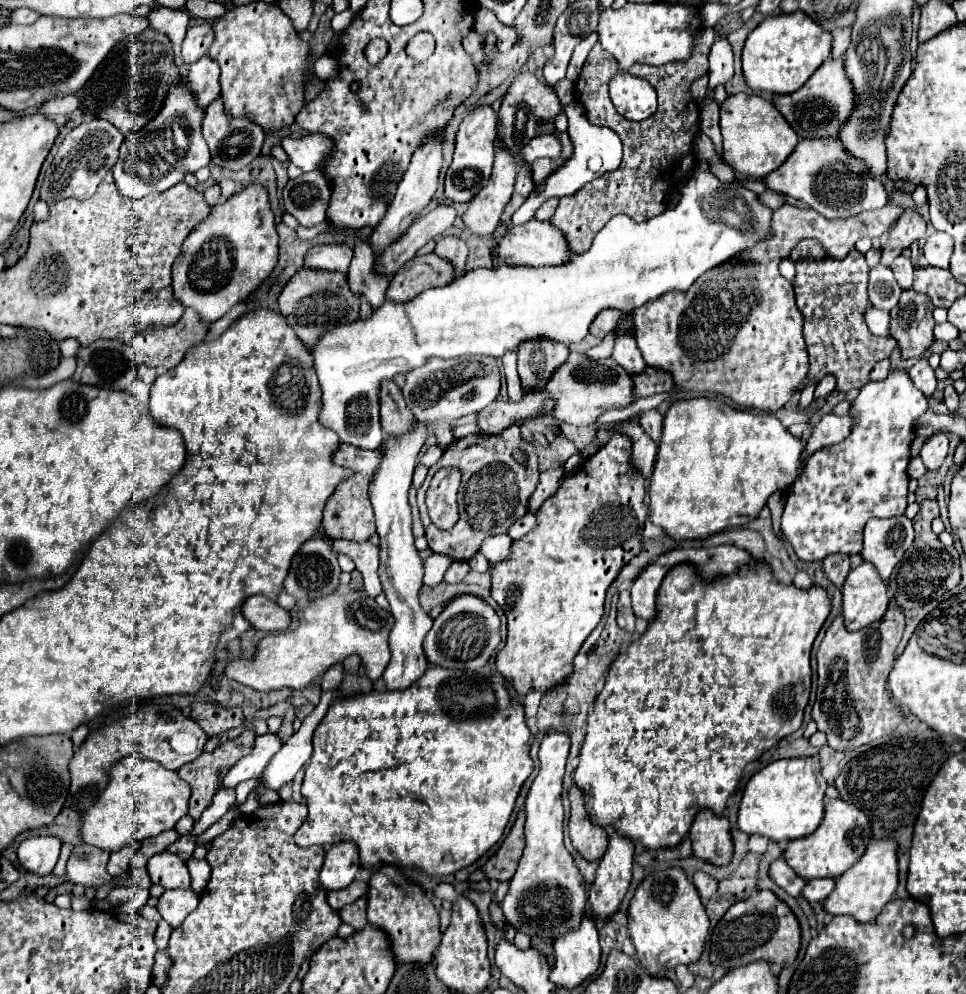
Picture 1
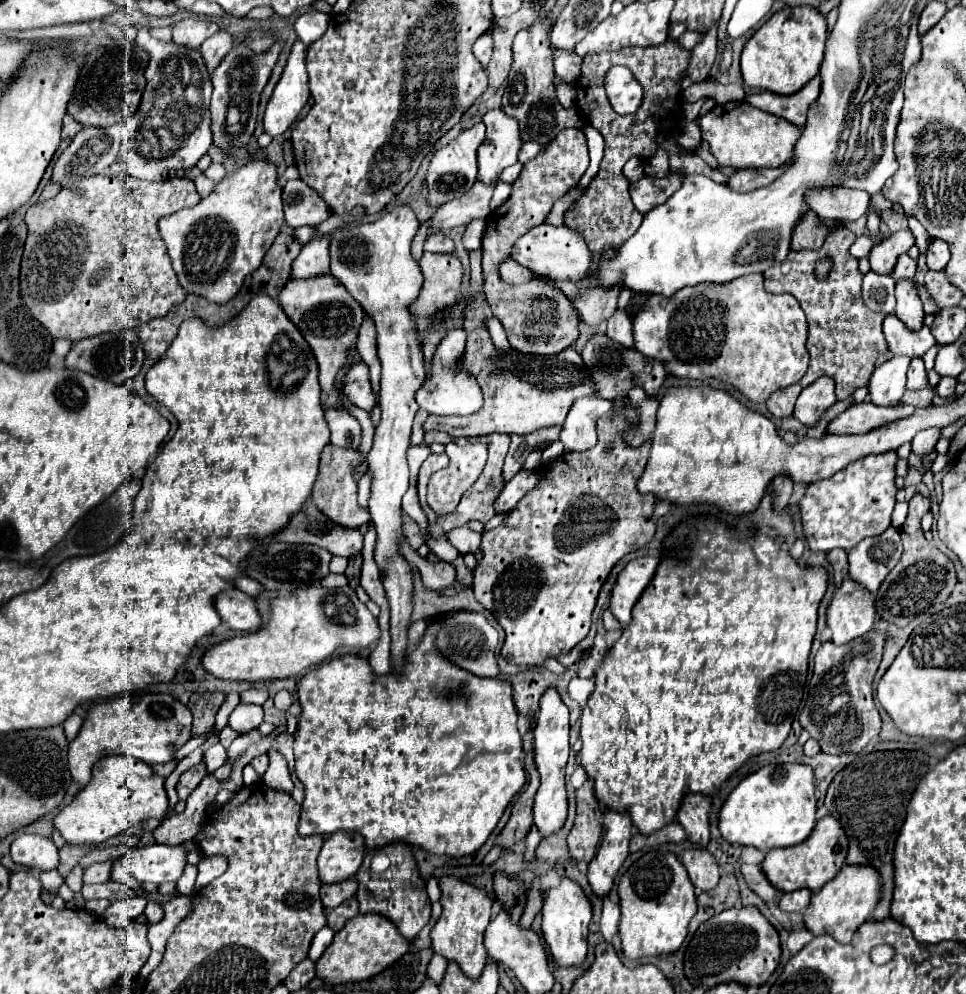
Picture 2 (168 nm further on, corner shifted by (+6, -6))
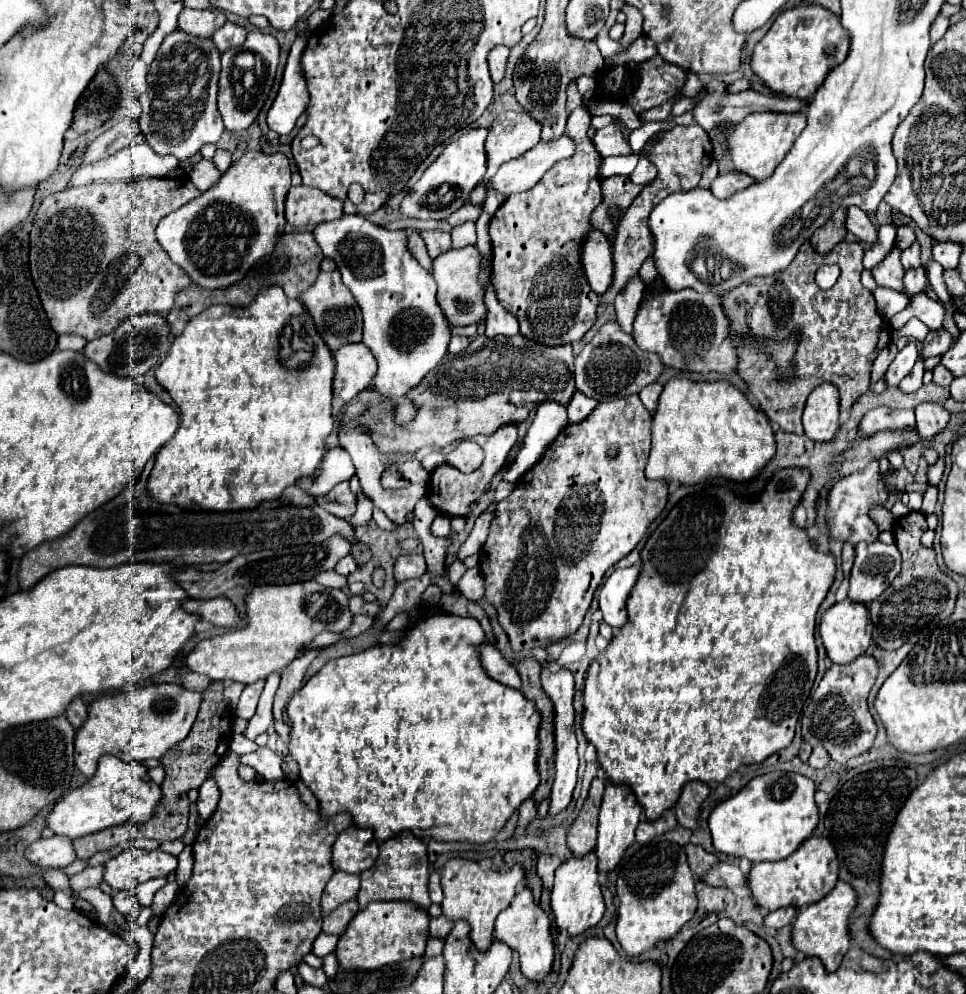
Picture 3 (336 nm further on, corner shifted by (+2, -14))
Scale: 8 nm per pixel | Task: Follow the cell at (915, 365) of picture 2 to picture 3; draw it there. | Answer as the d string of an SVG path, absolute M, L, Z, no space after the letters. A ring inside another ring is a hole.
M918 360L914 364L914 368L910 370L910 374L902 378L902 382L900 382L898 388L902 392L914 392L914 390L918 390L922 386L922 374L924 374L924 364L922 364L922 360Z

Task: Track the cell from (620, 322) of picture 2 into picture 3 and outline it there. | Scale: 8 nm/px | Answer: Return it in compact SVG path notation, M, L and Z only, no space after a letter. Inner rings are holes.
M636 274L636 278L628 282L628 288L624 286L624 290L620 290L620 298L616 298L614 302L616 320L622 326L622 330L628 334L632 332L632 320L636 318L636 310L640 306L642 292L644 292L644 280Z

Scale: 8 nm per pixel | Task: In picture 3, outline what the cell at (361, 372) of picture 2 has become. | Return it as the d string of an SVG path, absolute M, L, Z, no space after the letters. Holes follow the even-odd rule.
M348 344L340 346L334 352L336 368L334 368L334 396L342 402L350 402L360 390L372 386L372 374L376 374L376 360L374 354L364 346Z

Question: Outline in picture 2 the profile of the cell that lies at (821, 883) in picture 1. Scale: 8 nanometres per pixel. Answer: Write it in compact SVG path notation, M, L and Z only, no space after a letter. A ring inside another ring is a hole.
M796 890L796 892L786 892L780 900L780 908L784 912L804 912L810 904L810 896L812 892L810 890Z

